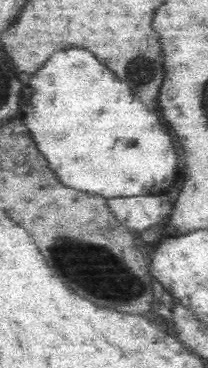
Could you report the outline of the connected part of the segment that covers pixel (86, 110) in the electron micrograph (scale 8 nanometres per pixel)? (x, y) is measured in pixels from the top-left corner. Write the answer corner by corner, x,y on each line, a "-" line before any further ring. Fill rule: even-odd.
82,48
58,50
30,78
28,86
30,96
26,100
22,122
64,186
105,199
158,195
156,190
162,192
162,184
176,174
178,155
156,114
138,102
132,90
120,82
92,52

